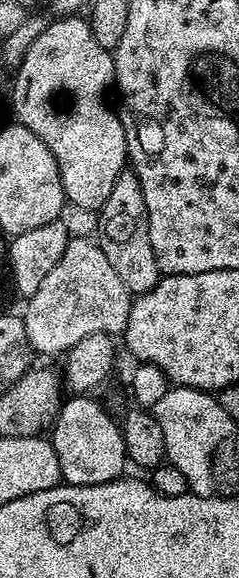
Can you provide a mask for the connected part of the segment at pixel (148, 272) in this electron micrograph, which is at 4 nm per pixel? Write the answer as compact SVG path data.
M123 169L120 177L116 177L116 185L112 185L112 193L108 193L108 201L104 201L96 219L98 248L104 257L108 257L120 281L124 281L124 289L128 289L134 297L148 293L157 285L160 272L148 237L148 205L144 205L144 189L140 189L140 181L134 170Z

